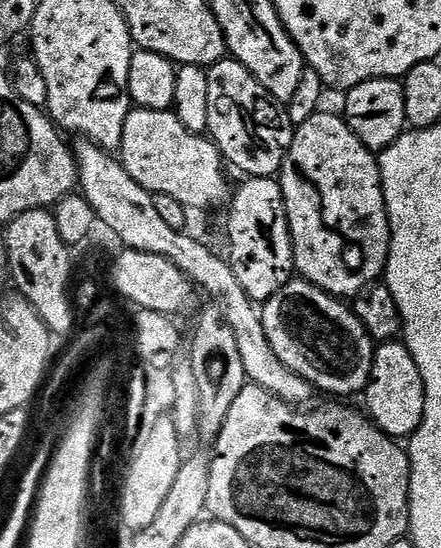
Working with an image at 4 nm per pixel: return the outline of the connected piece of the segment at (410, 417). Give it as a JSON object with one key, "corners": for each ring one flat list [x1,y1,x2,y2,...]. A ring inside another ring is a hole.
{"corners":[[395,339,379,344,374,351,374,362,370,381,364,390,365,412,371,421,391,439,408,439,424,419,424,379,416,359,412,359,410,349,401,340]]}

